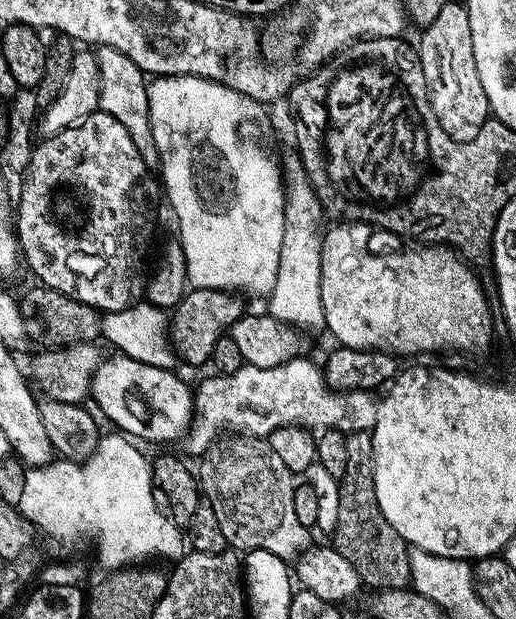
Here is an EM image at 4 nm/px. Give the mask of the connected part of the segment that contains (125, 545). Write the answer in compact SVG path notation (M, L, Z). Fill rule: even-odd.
M110 432L98 439L95 449L90 451L88 462L79 460L52 461L46 466L28 469L24 476L25 484L17 509L35 526L36 531L60 538L63 542L75 542L78 538L88 538L95 545L95 554L104 571L121 570L125 566L151 560L156 554L159 558L175 560L184 553L185 534L171 521L161 509L153 489L151 476L152 463L138 450L130 437L119 432Z

